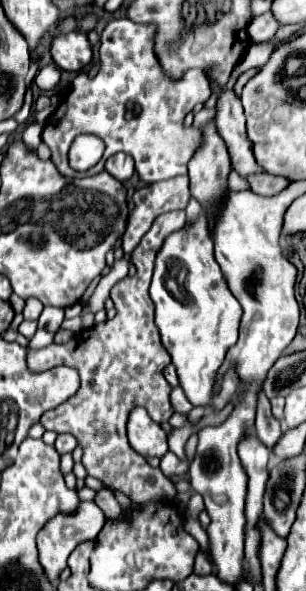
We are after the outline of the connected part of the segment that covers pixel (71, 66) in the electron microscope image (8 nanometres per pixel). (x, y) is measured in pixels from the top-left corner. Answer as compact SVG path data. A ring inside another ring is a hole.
M70 32L54 38L50 54L60 70L80 72L92 62L92 46L82 32Z

